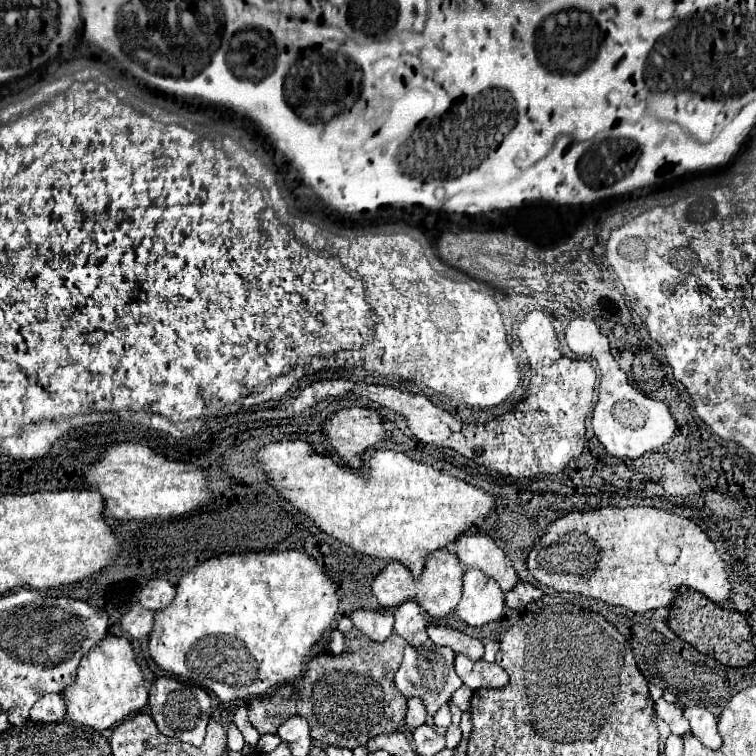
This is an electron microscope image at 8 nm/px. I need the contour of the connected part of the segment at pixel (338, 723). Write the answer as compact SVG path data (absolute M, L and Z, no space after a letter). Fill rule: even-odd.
M359 631L347 633L351 655L317 655L307 663L301 679L295 683L273 687L267 695L255 697L249 703L249 719L253 727L265 733L277 733L279 723L293 715L305 717L311 737L335 747L365 747L369 739L379 733L393 733L405 723L407 699L395 689L393 677L401 665L407 641L395 633L385 643L377 643Z

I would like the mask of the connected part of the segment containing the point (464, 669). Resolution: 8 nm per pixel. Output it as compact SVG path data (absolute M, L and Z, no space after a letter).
M455 655L455 671L461 681L475 689L501 689L509 683L509 675L497 663L471 661L467 655Z

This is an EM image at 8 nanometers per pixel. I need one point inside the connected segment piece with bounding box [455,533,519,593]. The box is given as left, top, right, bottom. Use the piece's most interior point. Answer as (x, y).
(478, 551)

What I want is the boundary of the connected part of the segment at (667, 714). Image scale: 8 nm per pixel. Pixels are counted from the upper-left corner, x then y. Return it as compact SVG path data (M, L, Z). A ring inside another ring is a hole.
M659 699L659 701L655 701L655 713L669 725L673 735L683 737L685 733L689 733L689 723L687 723L687 719L683 719L679 705L671 705L665 699Z

